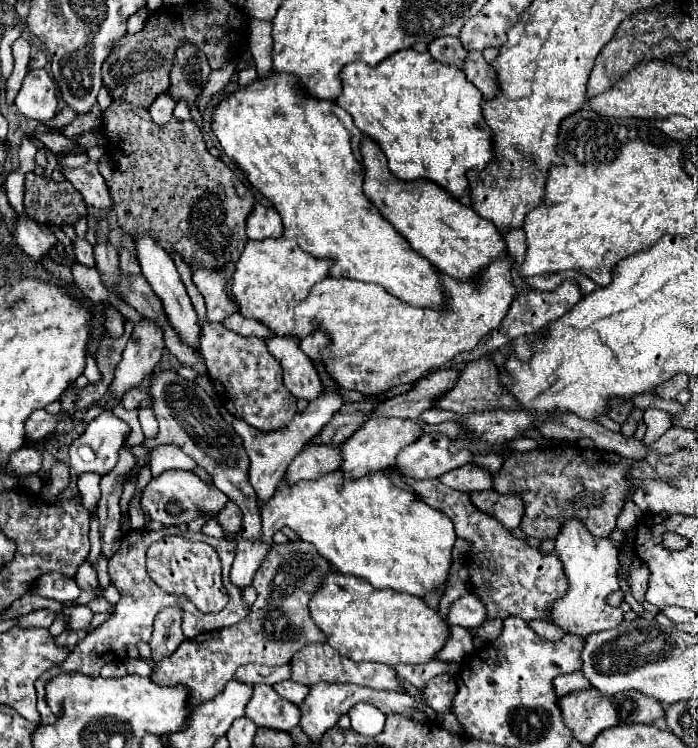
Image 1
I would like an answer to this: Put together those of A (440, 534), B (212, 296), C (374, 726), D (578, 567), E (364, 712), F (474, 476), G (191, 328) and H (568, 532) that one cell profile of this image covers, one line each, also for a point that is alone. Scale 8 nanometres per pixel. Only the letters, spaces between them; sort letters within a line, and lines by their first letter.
A
B
C E
D H
F
G

